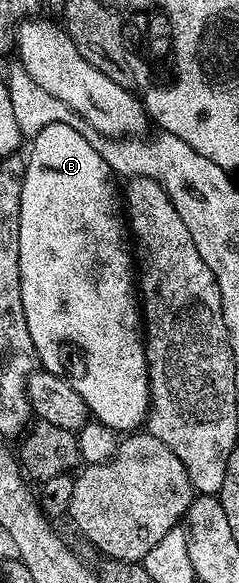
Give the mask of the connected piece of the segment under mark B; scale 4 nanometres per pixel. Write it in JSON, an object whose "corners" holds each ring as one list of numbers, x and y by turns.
{"corners":[[67,123,44,125,34,136,30,155,26,159,24,185,20,193,20,297,24,301,24,321,28,321,28,333,32,333,32,345,36,345,38,362,45,370,58,375,80,393,87,412,97,422,115,433,133,433,145,424,150,410,150,382,146,364,146,345,144,342,144,320,140,314,140,295,136,290,136,263,132,258,132,243,128,238,128,223,120,210,120,187,117,187,114,171,96,153,96,149,86,140,79,128]]}

